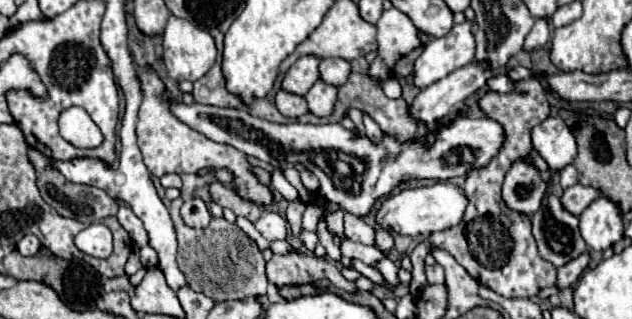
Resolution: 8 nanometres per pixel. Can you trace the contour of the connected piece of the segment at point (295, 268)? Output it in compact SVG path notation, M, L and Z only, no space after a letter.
M298 251L290 255L274 255L272 261L266 263L266 277L276 287L304 285L328 279L334 287L356 293L356 285L352 281L346 281L332 261L316 259L314 255L304 255Z

